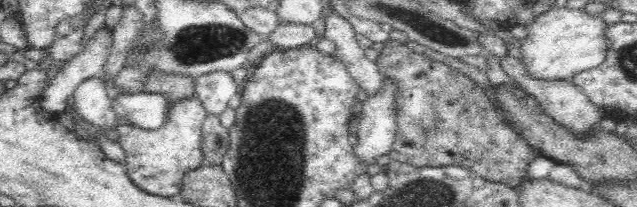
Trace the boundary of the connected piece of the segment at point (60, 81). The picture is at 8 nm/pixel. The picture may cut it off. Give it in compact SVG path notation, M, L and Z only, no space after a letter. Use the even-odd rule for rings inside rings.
M102 25L88 41L82 45L82 49L72 59L66 61L62 68L58 68L56 77L52 83L47 85L42 93L42 109L52 114L59 115L64 112L67 107L67 101L73 96L73 92L80 86L84 80L90 80L95 76L98 77L102 73L107 57L112 49L113 34L112 29L106 25Z

